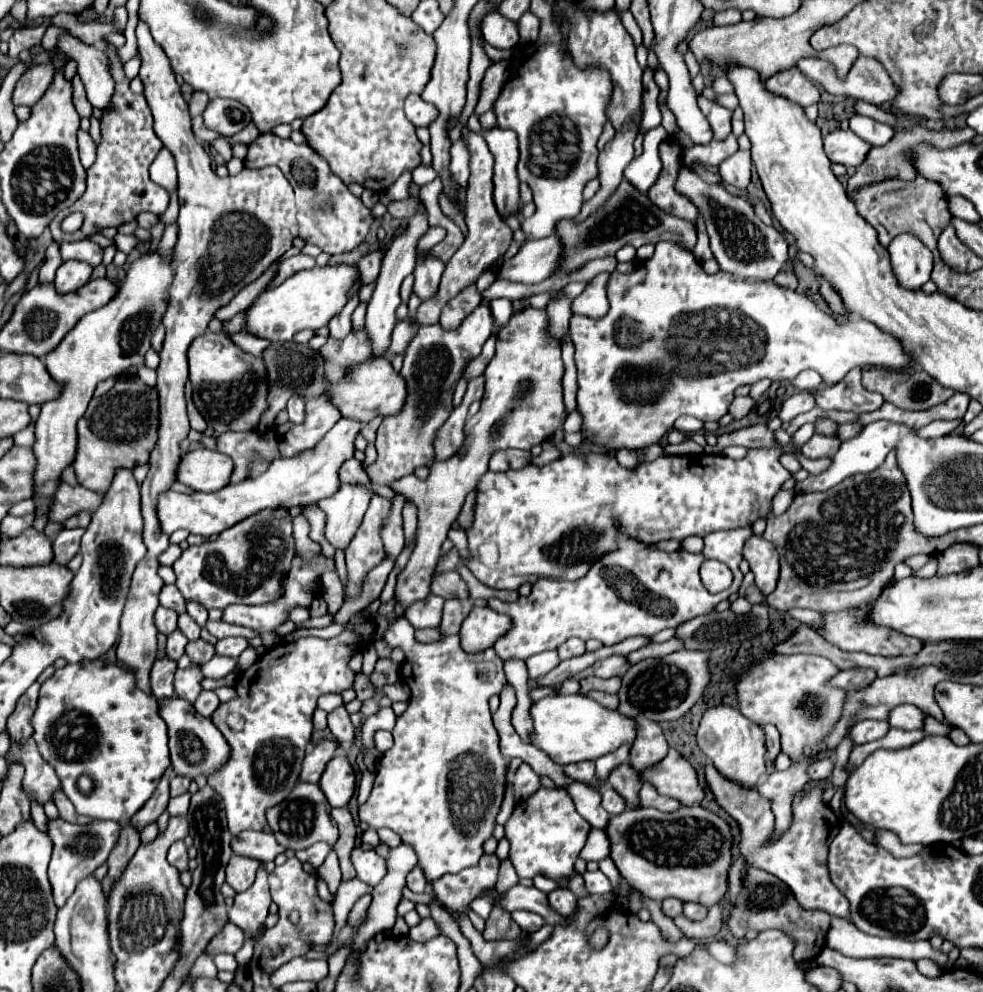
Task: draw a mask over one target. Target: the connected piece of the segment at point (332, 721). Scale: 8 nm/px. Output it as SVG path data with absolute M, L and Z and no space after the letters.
M344 705L336 707L330 715L328 715L328 729L332 731L332 735L344 745L348 747L354 741L354 725L350 723L348 711L344 709Z

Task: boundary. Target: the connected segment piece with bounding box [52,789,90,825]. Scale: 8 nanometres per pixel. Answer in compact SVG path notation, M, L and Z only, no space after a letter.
M60 789L52 793L52 801L54 801L54 805L58 807L58 813L60 813L60 817L62 817L62 819L72 821L72 823L82 823L82 825L90 823L90 819L88 819L88 817L82 817L82 815L78 815L78 813L74 811L74 805L64 797L64 793L62 793Z

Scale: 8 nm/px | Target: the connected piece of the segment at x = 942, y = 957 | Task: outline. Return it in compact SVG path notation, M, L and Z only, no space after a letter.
M834 917L830 923L828 935L826 935L826 947L836 949L848 957L900 957L900 959L910 959L910 961L918 961L926 957L926 959L932 959L940 969L948 960L947 954L942 949L934 949L930 941L906 941L906 939L886 939L886 937L866 935L850 919L840 919L840 917Z

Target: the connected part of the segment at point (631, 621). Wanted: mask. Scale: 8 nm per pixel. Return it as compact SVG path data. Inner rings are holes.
M752 527L710 533L706 537L702 555L688 553L684 549L674 553L660 553L652 547L620 537L618 551L596 561L580 581L536 581L532 585L532 593L528 597L520 597L514 603L490 599L488 607L514 617L514 627L496 641L494 651L502 661L526 661L528 655L556 649L570 637L598 639L604 645L616 645L628 637L650 637L666 627L676 629L684 621L714 611L722 599L738 591L744 577L738 569L742 561L742 547L752 535ZM704 559L718 559L730 567L734 573L734 583L730 589L716 595L706 591L698 575L700 563Z

